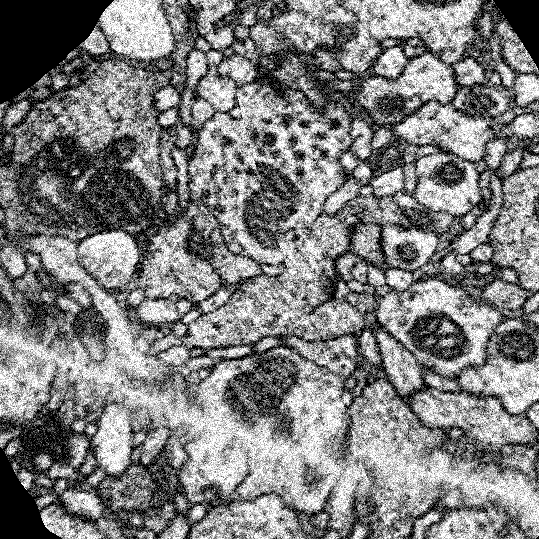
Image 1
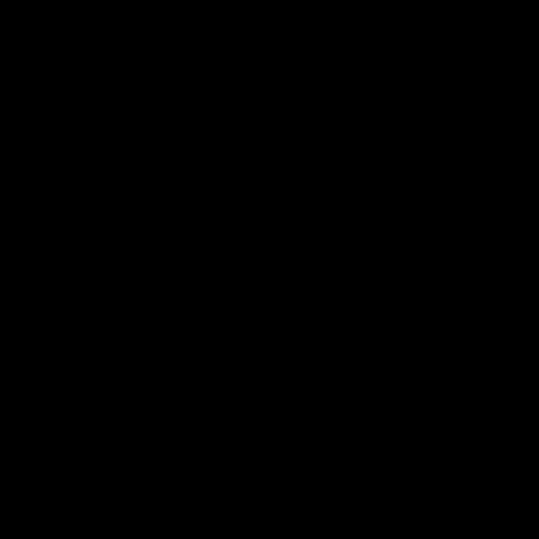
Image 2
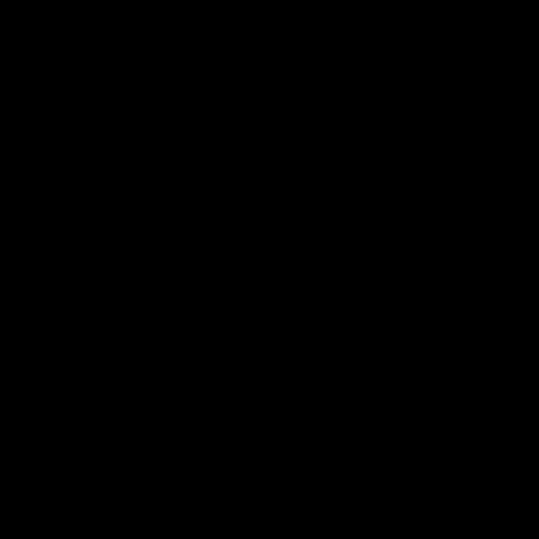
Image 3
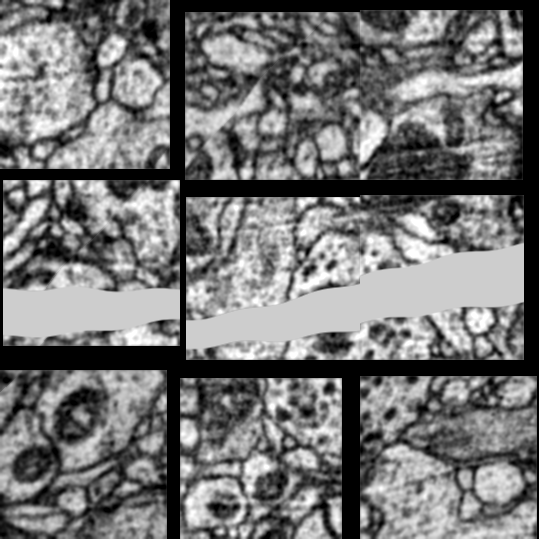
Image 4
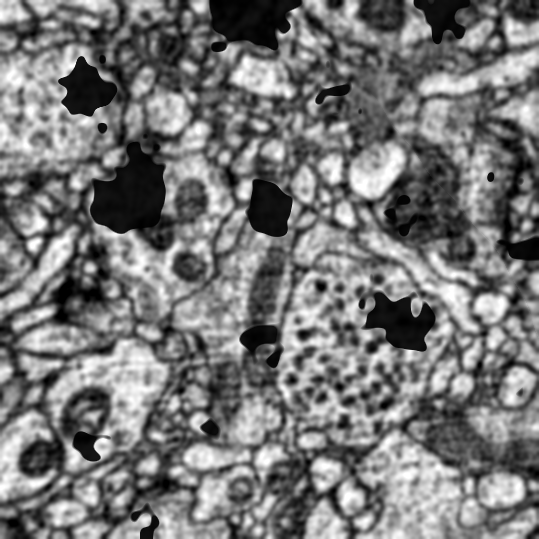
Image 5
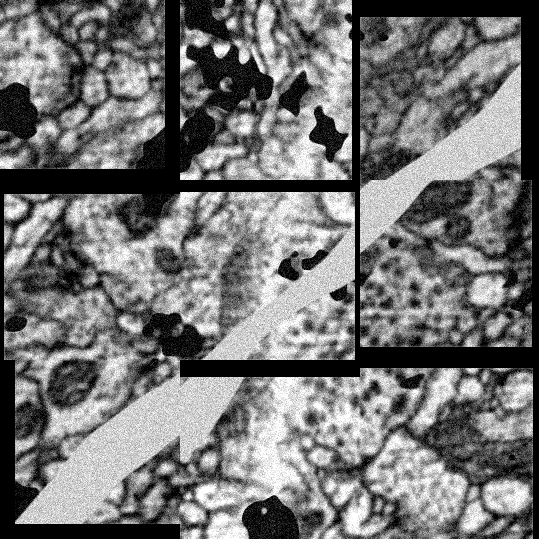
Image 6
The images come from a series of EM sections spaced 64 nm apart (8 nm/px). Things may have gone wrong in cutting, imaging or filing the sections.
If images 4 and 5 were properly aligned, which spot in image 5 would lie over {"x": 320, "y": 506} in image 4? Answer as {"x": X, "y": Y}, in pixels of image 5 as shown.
{"x": 334, "y": 484}

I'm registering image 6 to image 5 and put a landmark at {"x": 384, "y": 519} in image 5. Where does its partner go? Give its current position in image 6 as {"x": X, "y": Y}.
{"x": 390, "y": 527}

